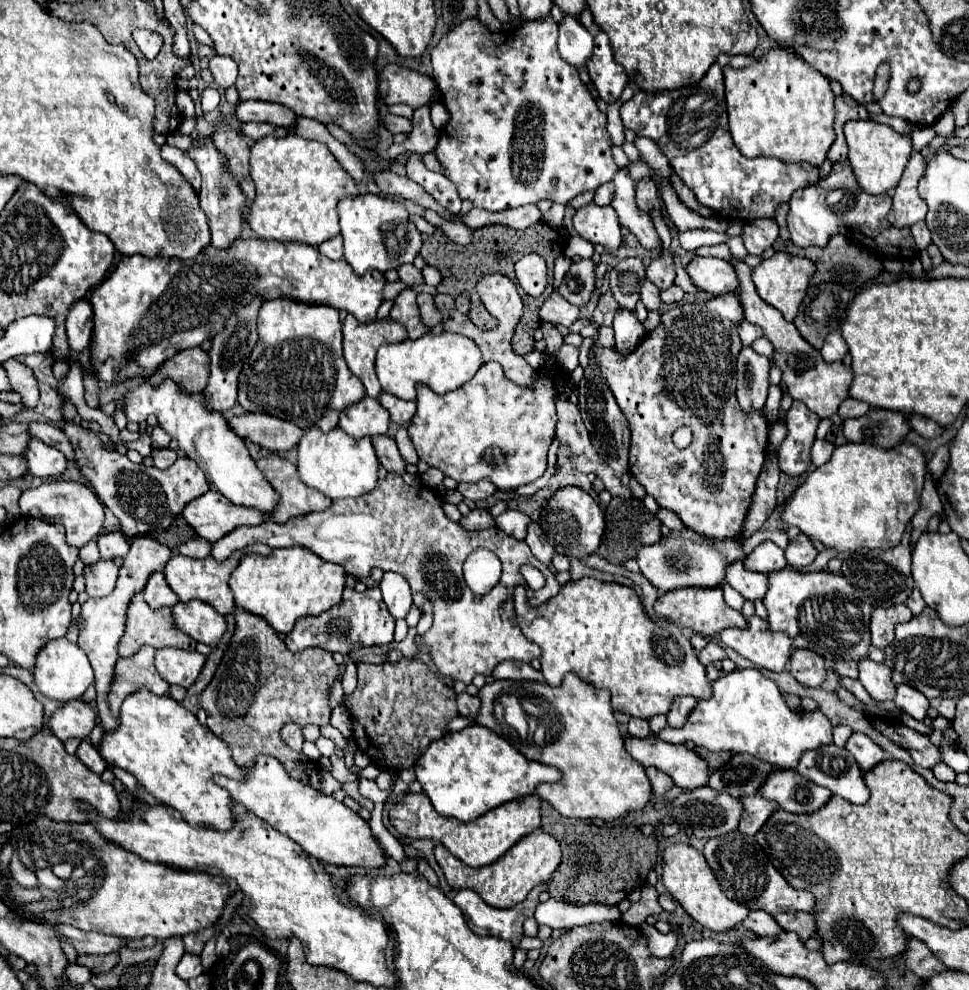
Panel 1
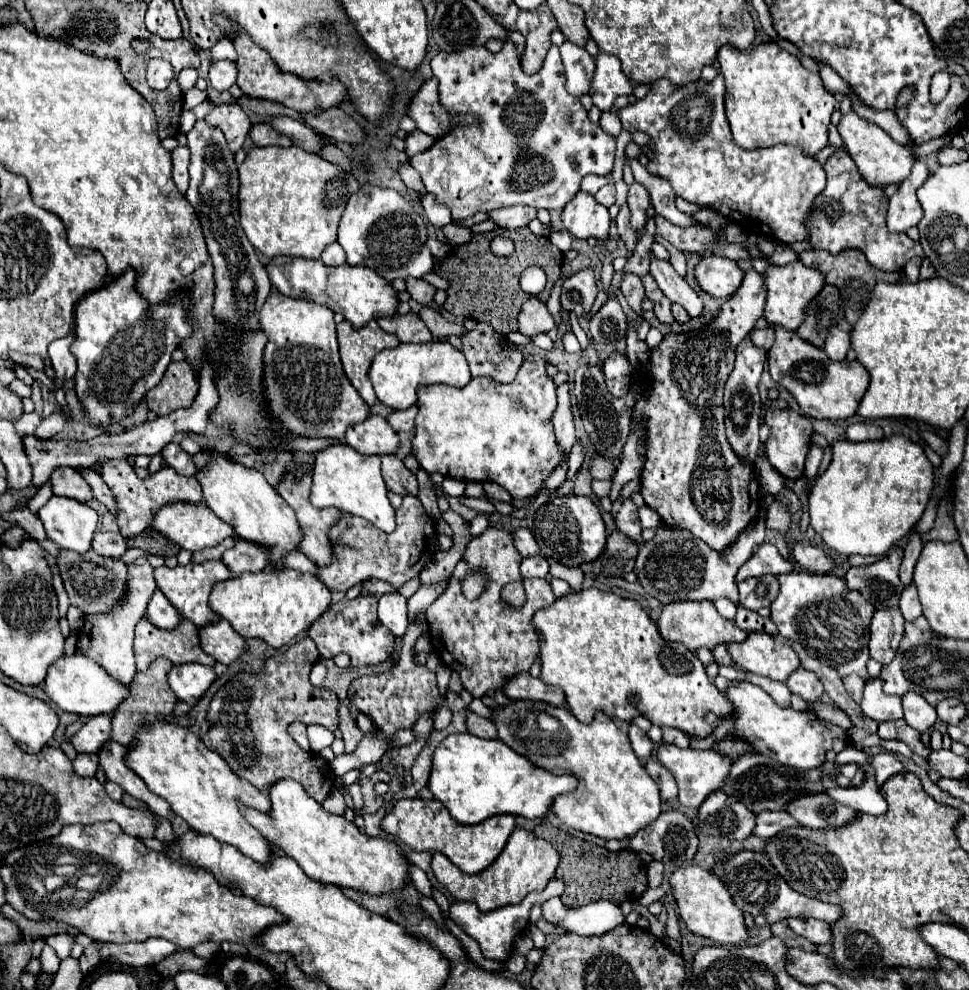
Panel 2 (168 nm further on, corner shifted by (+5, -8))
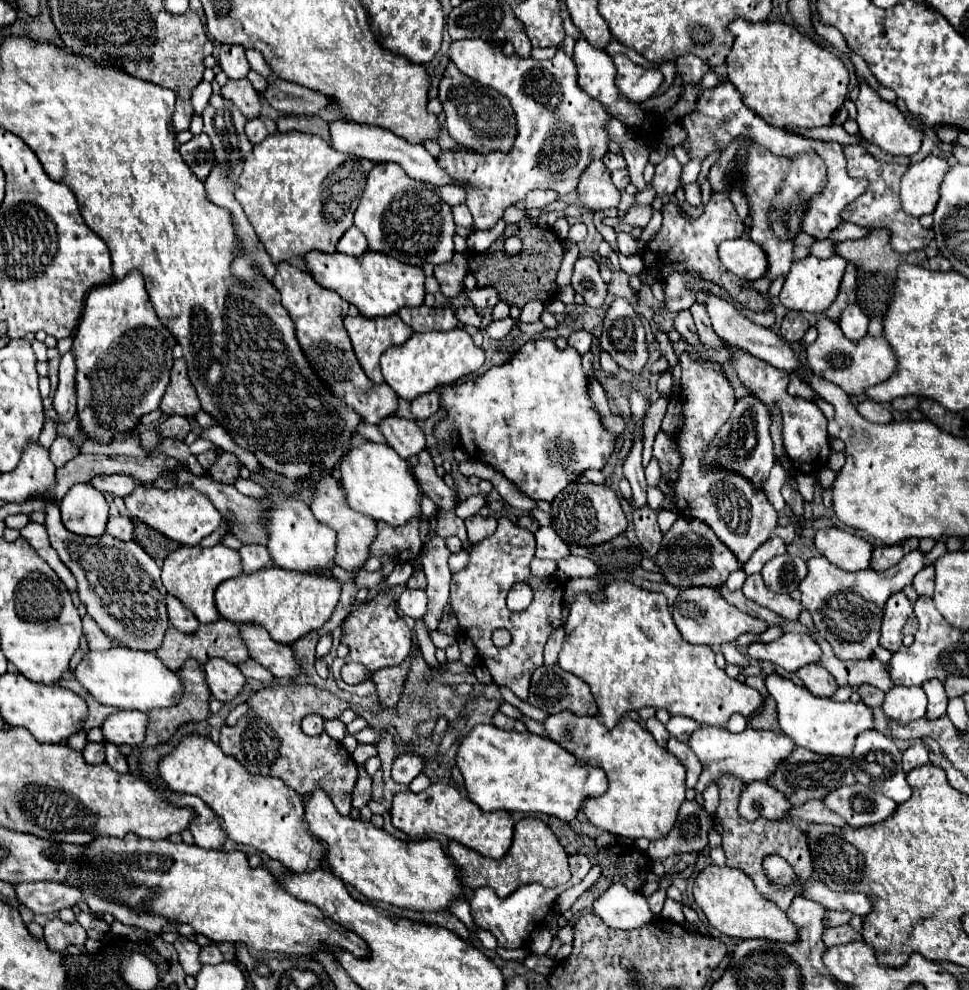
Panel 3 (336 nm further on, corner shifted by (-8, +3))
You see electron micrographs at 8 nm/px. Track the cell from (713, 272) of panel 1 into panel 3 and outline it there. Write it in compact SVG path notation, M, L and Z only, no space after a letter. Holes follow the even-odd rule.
M733 239L719 245L719 259L723 267L735 273L739 279L759 279L767 273L767 257L763 249L751 239Z

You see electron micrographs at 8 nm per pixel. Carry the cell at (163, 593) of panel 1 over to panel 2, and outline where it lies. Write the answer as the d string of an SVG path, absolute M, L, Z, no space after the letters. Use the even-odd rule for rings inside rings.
M160 590L154 592L154 596L148 602L148 610L146 610L146 618L162 628L162 630L172 630L172 626L176 626L180 622L180 614L176 612L176 608L168 602L168 598L164 598L164 594Z

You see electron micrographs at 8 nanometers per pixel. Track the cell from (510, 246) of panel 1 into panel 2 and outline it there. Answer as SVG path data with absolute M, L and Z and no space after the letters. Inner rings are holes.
M524 226L518 230L508 230L508 238L514 242L516 250L510 256L498 258L492 254L490 242L494 236L500 236L502 232L506 232L506 230L500 228L494 232L478 234L478 236L474 236L472 242L460 246L460 248L454 248L446 260L436 260L434 272L450 282L450 290L448 290L448 312L450 314L454 314L458 318L474 318L478 322L504 326L504 308L506 306L504 306L502 298L512 298L512 322L516 322L522 302L530 298L530 294L526 294L520 288L520 276L528 266L540 266L546 272L548 282L546 282L546 288L540 292L540 298L548 300L550 290L560 276L564 254L546 236L534 236L528 230L528 226Z

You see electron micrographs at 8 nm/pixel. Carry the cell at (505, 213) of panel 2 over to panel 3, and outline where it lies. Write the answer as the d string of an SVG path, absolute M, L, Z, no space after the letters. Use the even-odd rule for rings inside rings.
M535 189L535 191L529 191L527 197L525 197L525 207L535 207L535 209L543 209L545 205L549 205L551 201L557 199L557 193L555 191L541 191L541 189Z

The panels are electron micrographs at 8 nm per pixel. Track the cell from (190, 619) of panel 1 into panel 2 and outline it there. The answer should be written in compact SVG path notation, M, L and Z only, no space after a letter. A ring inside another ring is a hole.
M220 620L218 624L208 624L200 628L202 650L214 656L222 664L232 664L236 658L242 658L246 652L246 642L240 634L234 632L230 622Z

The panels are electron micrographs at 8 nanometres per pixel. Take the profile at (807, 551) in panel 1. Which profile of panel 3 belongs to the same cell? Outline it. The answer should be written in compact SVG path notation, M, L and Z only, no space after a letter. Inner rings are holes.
M837 527L819 529L815 535L815 547L823 557L845 571L869 569L869 559L873 551L871 543L849 531Z

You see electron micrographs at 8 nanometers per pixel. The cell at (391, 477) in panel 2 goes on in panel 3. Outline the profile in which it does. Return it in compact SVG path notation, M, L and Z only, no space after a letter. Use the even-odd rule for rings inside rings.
M421 451L417 455L417 465L413 467L413 475L417 479L417 483L421 485L423 493L429 495L439 509L453 509L457 503L457 491L449 489L443 479L439 479L439 475L435 473L433 461L429 457L427 451Z

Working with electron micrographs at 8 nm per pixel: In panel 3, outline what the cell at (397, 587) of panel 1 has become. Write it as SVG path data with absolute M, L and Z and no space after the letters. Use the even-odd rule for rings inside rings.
M403 589L401 597L399 597L399 609L405 617L411 617L411 619L421 619L423 617L423 611L427 611L427 595L423 589Z

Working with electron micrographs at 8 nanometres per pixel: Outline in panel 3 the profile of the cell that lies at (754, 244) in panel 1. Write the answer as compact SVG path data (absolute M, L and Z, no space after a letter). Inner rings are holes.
M687 163L683 165L683 171L681 171L681 183L683 185L689 185L689 183L695 183L697 181L697 175L699 175L699 163Z

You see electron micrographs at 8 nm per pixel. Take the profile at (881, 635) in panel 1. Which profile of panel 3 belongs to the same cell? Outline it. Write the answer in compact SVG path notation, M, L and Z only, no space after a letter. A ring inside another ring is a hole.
M895 593L887 599L883 609L881 625L881 647L891 653L903 645L905 635L915 635L917 619L913 617L913 603L905 597L905 593Z

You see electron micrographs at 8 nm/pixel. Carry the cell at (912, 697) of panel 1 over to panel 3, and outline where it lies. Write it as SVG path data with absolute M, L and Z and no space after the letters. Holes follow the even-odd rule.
M929 679L927 683L921 685L927 699L929 699L929 705L927 705L927 719L939 719L945 715L947 711L947 695L943 691L943 683L939 683L939 679Z

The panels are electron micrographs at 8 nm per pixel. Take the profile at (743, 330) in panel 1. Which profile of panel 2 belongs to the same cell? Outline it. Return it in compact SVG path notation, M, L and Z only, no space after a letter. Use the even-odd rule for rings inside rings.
M766 326L764 330L752 330L750 338L752 338L754 346L770 350L772 344L774 344L774 326Z

